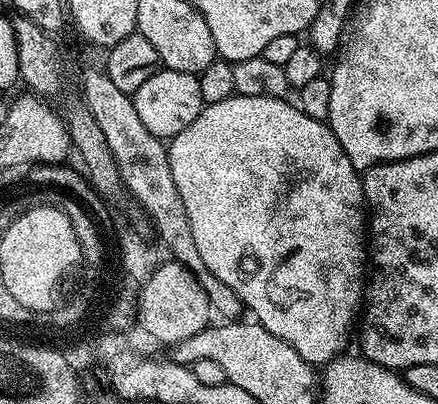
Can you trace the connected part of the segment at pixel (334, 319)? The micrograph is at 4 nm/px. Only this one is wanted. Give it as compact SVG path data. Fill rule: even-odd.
M234 95L230 99L222 99L222 103L205 105L204 110L176 137L171 138L167 146L170 170L173 171L175 186L186 207L187 218L190 219L191 234L194 244L202 255L206 267L237 293L245 310L252 313L259 325L266 327L278 339L290 343L302 359L306 359L313 367L323 367L345 352L348 336L352 333L352 324L357 324L362 302L366 297L366 270L370 265L370 249L366 244L366 202L364 200L364 182L362 173L357 170L342 144L332 133L329 126L318 119L310 119L291 100L283 97L242 97Z

